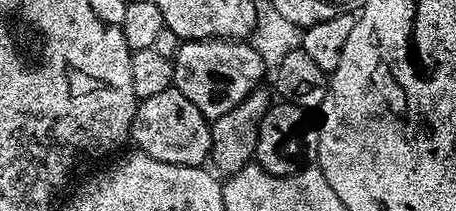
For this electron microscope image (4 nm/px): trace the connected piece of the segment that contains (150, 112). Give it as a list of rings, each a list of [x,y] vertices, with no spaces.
[[[173,87],[155,94],[153,98],[139,100],[138,109],[132,118],[130,140],[137,151],[148,154],[160,162],[197,168],[205,165],[210,158],[210,126],[211,121],[206,120],[204,114],[200,114],[200,110],[196,110],[196,106],[192,106],[192,102],[188,102],[188,98],[184,98],[184,94],[180,94],[180,90]]]

